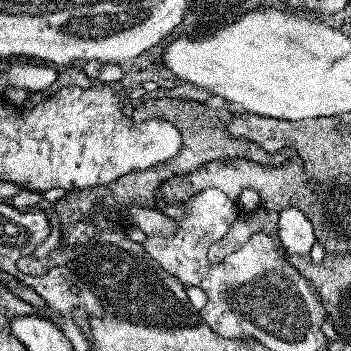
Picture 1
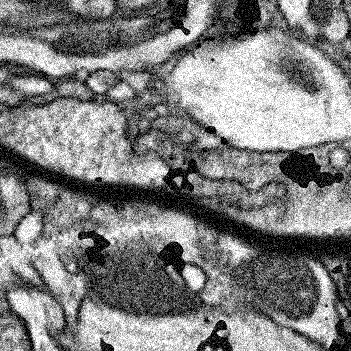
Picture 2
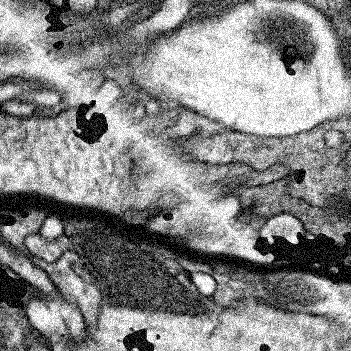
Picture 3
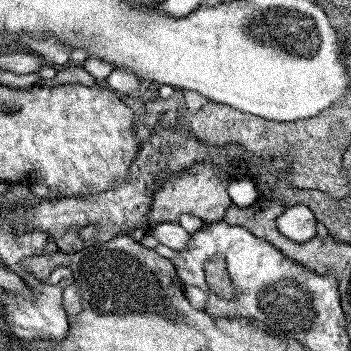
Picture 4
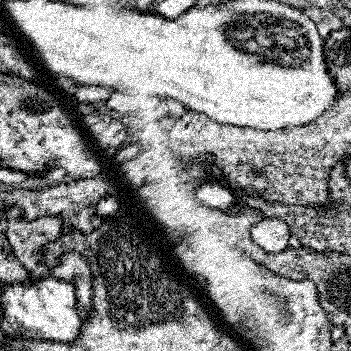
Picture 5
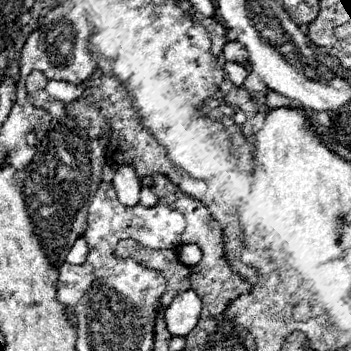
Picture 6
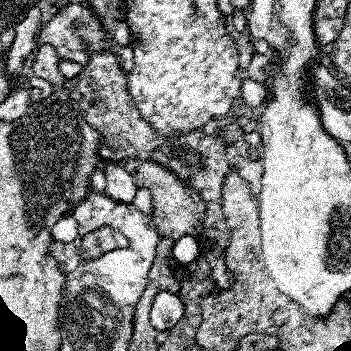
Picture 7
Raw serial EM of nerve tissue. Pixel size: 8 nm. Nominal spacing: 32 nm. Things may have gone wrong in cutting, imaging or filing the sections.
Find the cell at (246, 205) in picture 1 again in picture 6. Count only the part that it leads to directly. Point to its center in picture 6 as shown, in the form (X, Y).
(190, 255)

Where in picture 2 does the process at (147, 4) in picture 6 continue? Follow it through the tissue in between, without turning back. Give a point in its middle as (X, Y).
(72, 151)

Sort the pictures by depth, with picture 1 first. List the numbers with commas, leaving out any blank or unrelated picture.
1, 6, 2, 3, 7, 4, 5

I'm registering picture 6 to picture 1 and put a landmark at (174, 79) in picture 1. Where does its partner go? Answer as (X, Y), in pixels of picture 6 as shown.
(254, 132)

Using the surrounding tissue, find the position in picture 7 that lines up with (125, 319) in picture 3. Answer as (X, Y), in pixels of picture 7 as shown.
(0, 153)

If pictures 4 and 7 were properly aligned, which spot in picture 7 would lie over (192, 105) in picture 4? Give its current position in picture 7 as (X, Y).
(248, 171)

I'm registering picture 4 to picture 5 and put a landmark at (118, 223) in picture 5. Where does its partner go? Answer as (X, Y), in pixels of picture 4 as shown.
(97, 250)

